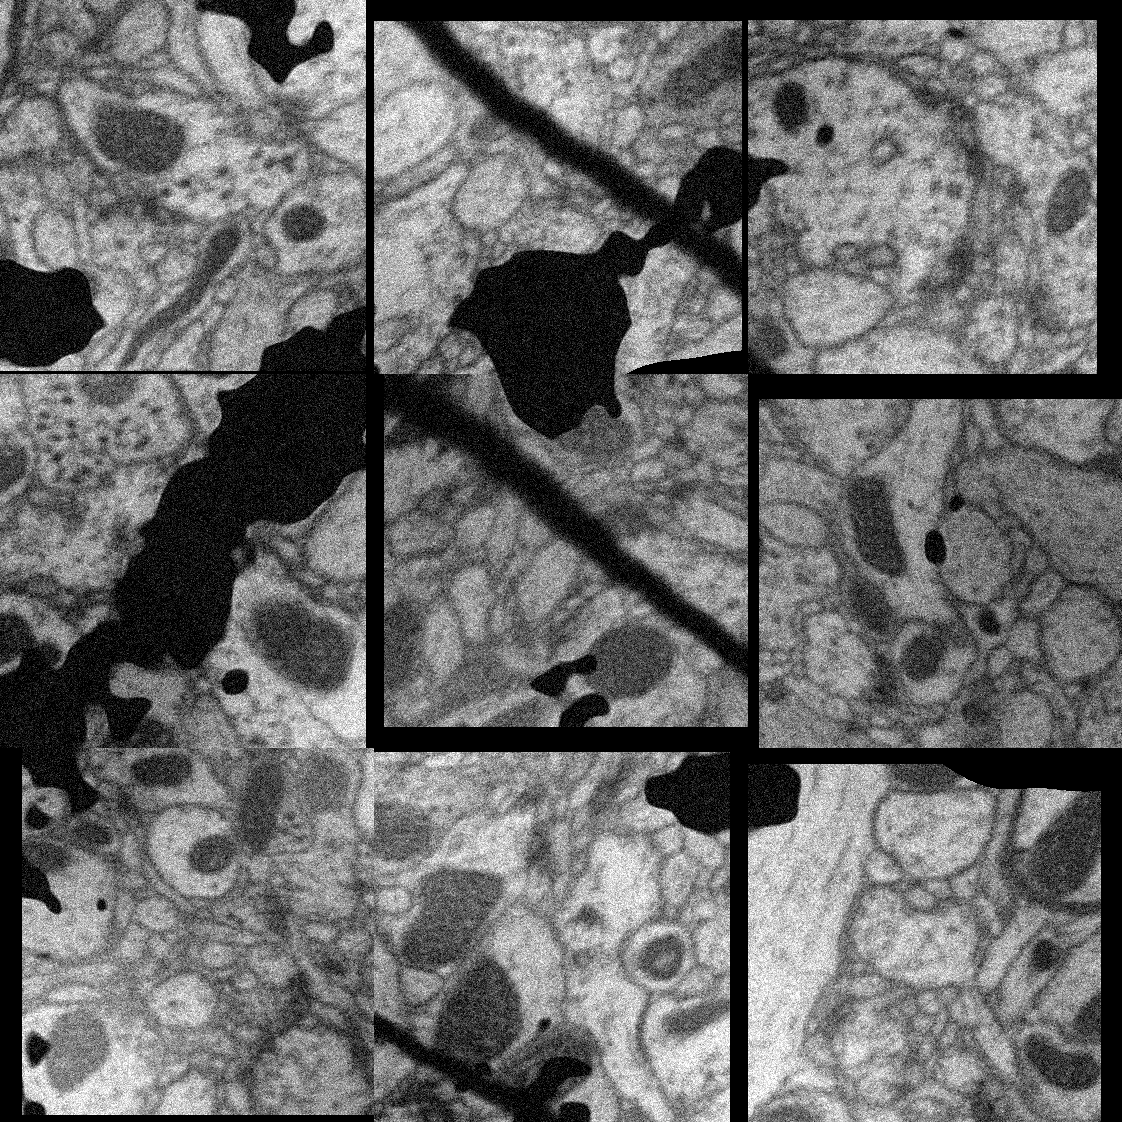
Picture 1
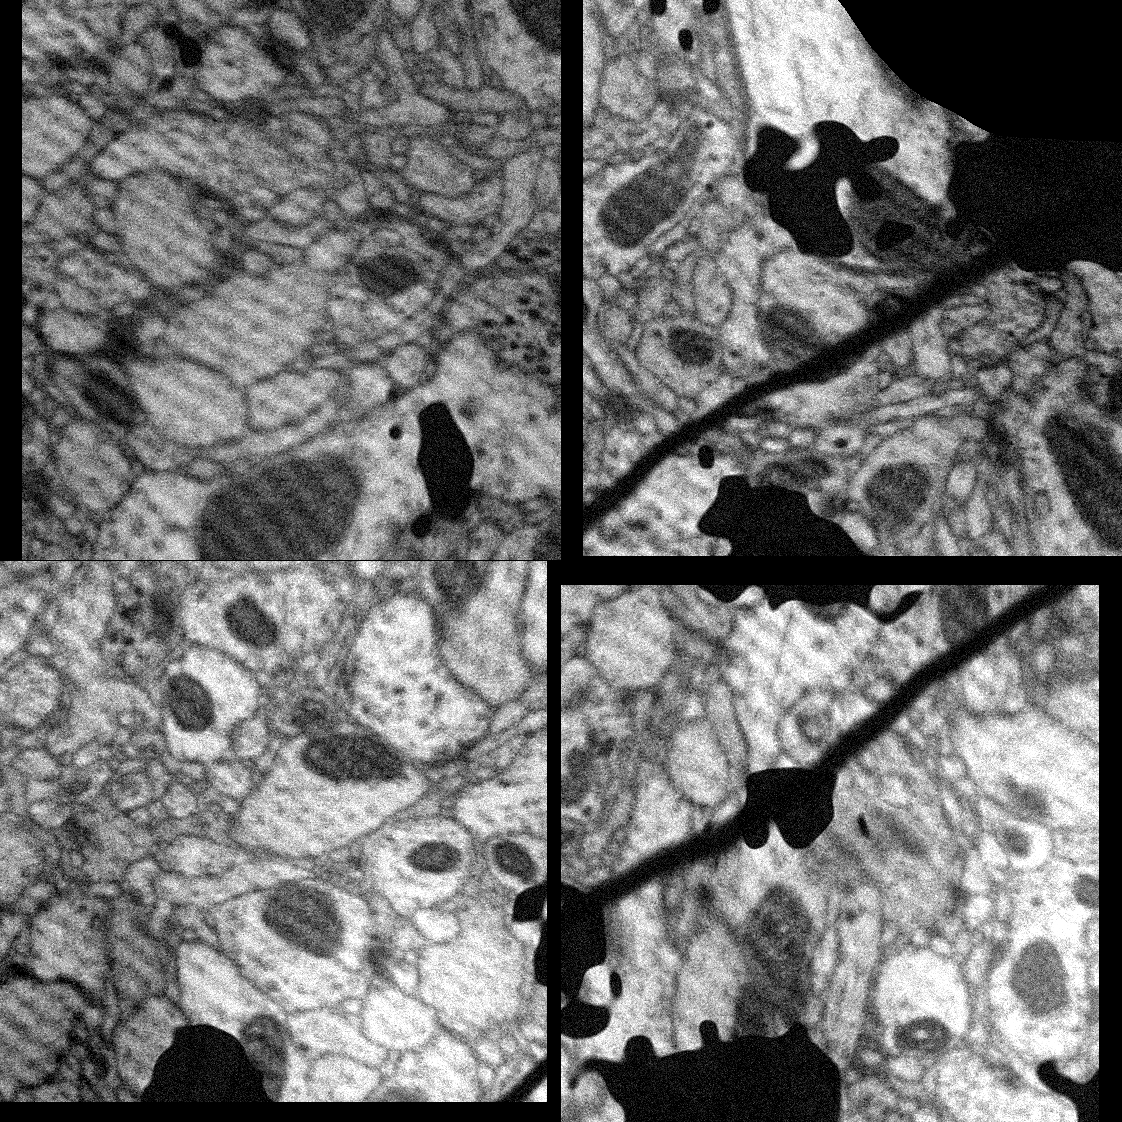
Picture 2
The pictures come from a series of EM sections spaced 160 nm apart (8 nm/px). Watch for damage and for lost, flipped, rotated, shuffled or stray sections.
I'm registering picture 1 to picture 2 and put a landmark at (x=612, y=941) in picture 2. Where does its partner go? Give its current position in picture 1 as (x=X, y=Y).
(x=632, y=884)

